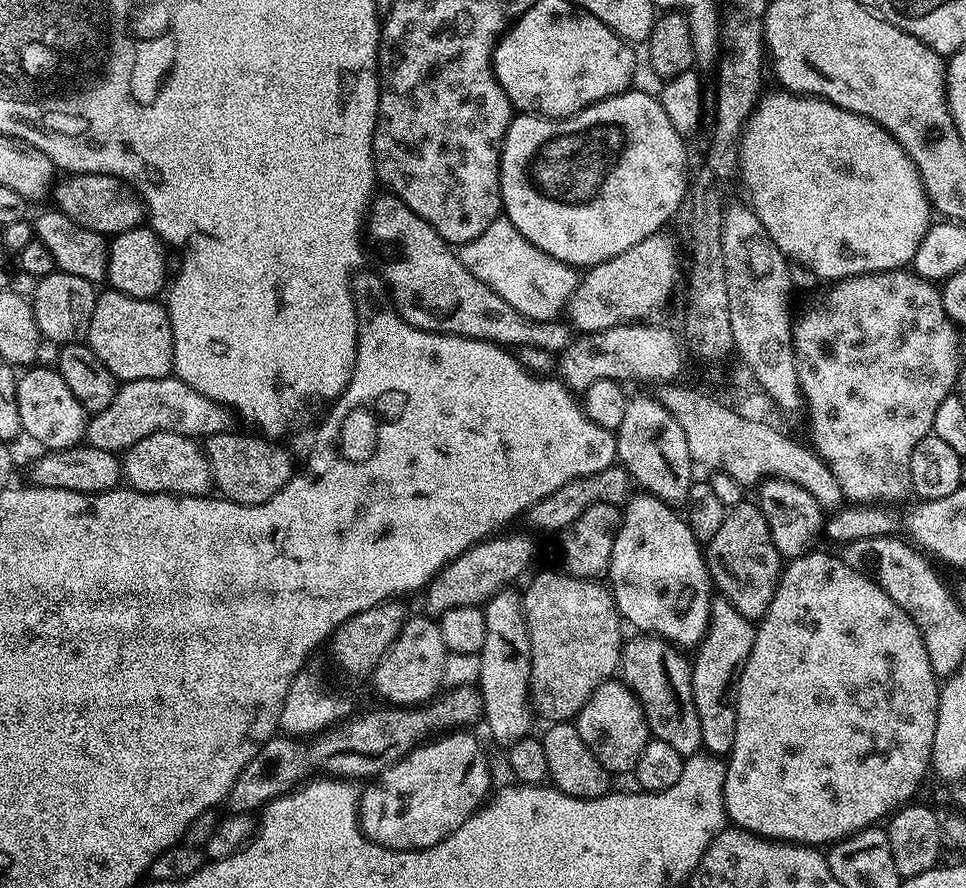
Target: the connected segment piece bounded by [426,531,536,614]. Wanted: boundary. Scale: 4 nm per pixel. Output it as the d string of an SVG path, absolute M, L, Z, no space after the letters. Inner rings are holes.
M511 532L481 540L479 544L454 558L437 574L426 589L428 604L433 608L433 613L439 614L451 608L471 604L483 606L492 597L512 586L512 583L531 566L532 555L535 554L536 548L526 533ZM508 534L509 536L504 536Z

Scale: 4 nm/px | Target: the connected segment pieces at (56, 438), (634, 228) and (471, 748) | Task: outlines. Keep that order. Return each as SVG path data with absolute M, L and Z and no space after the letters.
M32 366L25 376L21 375L16 382L18 414L22 418L22 431L38 438L47 450L73 448L84 440L86 413L84 407L70 394L70 386L62 382L55 367L40 368Z
M629 90L620 92L605 100L599 100L597 104L582 109L578 114L566 116L563 120L554 120L546 116L535 114L513 115L508 129L504 135L504 144L500 148L500 203L506 219L514 225L521 234L538 250L558 258L563 264L571 264L577 270L587 270L595 264L606 262L626 250L630 246L638 246L642 238L650 238L650 234L661 231L664 223L680 208L680 203L685 203L686 193L690 188L690 172L688 176L688 152L684 149L685 137L674 130L670 118L666 118L666 110L662 110L659 99L648 92L636 92Z
M452 730L447 734L440 734L437 740L428 738L416 745L411 752L402 757L396 764L391 764L387 770L381 772L379 776L371 781L372 784L366 787L360 793L360 826L364 830L365 836L381 844L383 848L396 848L400 852L416 852L419 848L429 848L438 842L442 842L442 838L446 838L450 834L454 834L454 830L458 830L458 826L462 826L462 822L466 822L466 818L470 818L478 809L489 799L490 793L493 791L492 784L492 768L488 765L488 756L484 753L484 748L480 745L480 740L476 736L471 736L468 730Z

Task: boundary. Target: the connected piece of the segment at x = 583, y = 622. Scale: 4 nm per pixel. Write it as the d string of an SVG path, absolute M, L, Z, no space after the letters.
M559 570L560 572L540 572L528 584L528 589L522 592L522 603L524 605L524 617L526 618L526 626L530 634L530 658L532 659L532 702L537 713L540 712L545 716L548 722L572 722L579 716L582 706L586 706L586 702L594 694L594 690L598 690L598 686L609 683L617 675L620 666L620 649L626 643L626 635L620 629L622 625L622 617L616 609L616 603L612 597L611 591L599 579L589 578L586 576L573 576L567 570Z

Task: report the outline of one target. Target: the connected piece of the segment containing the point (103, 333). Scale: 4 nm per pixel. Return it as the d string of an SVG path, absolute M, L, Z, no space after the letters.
M115 290L107 291L101 291L96 297L94 318L90 318L86 341L94 354L106 362L106 370L120 382L162 380L173 375L174 334L167 307L155 299L143 300Z

